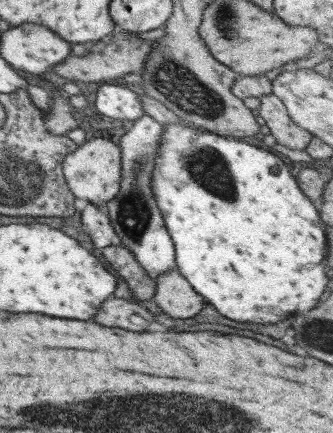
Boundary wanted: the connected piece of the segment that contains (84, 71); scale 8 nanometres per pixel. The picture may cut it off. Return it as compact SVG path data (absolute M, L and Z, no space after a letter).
M117 30L107 39L98 41L98 46L94 46L88 55L74 56L71 54L68 60L50 68L50 72L73 82L98 82L101 84L103 82L120 81L124 74L129 72L140 73L149 52L153 48L151 48L151 41L133 37L135 34L136 32Z

